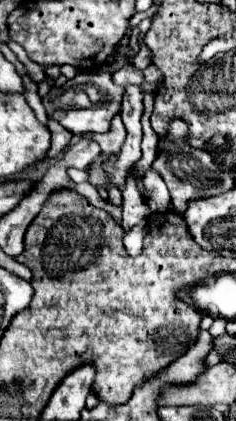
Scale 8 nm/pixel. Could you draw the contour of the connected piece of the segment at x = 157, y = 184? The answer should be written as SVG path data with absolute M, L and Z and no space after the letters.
M150 168L145 172L142 181L147 197L147 204L152 213L164 213L170 210L172 207L170 193L159 173Z

